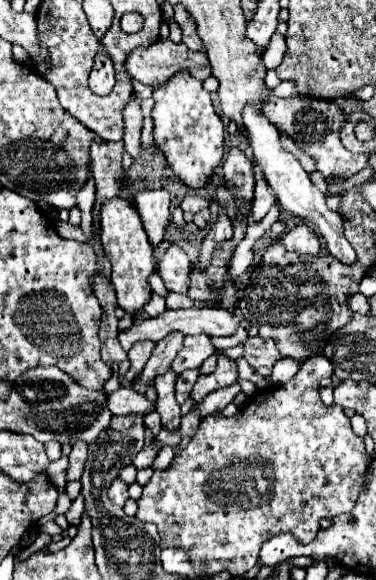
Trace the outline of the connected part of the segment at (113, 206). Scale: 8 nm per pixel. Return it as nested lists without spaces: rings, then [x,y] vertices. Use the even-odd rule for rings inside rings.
[[[114,196],[106,198],[100,206],[100,242],[112,262],[112,286],[116,288],[118,306],[126,312],[136,314],[142,306],[150,300],[150,286],[148,276],[154,272],[152,260],[152,246],[142,230],[142,222],[138,218],[136,206],[130,204],[126,198]]]

